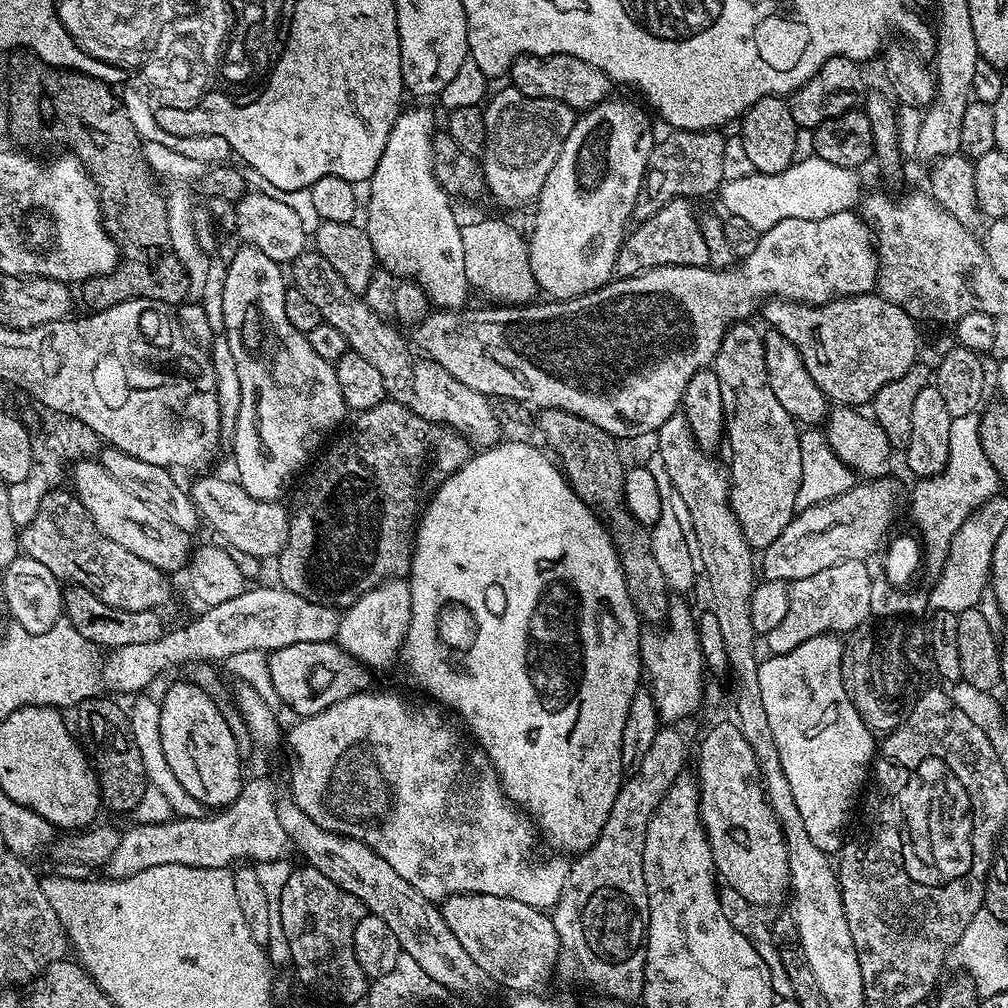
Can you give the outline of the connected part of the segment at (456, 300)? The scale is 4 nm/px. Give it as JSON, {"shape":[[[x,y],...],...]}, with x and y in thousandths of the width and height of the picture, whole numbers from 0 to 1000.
{"shape":[[[402,106],[397,112],[397,116],[391,121],[391,125],[387,129],[387,137],[383,137],[383,149],[379,149],[379,157],[375,157],[375,165],[371,169],[368,179],[364,180],[365,187],[365,222],[363,221],[363,229],[367,236],[367,244],[371,244],[371,252],[373,253],[373,261],[376,265],[382,266],[384,270],[388,270],[394,276],[409,276],[413,281],[419,284],[419,288],[423,288],[426,299],[434,307],[437,308],[456,308],[465,301],[464,290],[466,291],[466,283],[462,276],[462,256],[458,248],[458,225],[457,219],[452,219],[452,210],[447,206],[446,195],[444,191],[438,188],[438,185],[435,181],[435,177],[431,177],[431,165],[429,164],[429,137],[431,134],[431,126],[429,127],[429,111],[425,107],[405,107]]]}

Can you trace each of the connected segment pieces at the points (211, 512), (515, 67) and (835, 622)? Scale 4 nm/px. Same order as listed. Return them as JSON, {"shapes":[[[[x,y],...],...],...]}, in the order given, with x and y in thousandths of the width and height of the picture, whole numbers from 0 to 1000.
{"shapes":[[[[202,472],[188,483],[190,499],[195,509],[207,520],[210,528],[221,530],[227,545],[252,551],[259,558],[277,552],[286,533],[287,505],[272,496],[254,496],[233,475],[221,476],[218,472]]],[[[562,54],[514,57],[508,61],[506,83],[523,95],[553,99],[572,109],[588,107],[596,100],[604,98],[606,91],[603,90],[609,87],[608,80],[604,79],[600,71],[593,69],[593,65],[585,65],[585,62],[577,62],[577,58]]],[[[836,556],[831,562],[804,569],[804,573],[785,576],[784,605],[780,605],[780,613],[768,625],[760,628],[761,646],[767,651],[780,649],[809,631],[840,629],[858,618],[864,612],[863,585],[867,574],[866,568],[861,568],[861,562],[855,556]]]]}

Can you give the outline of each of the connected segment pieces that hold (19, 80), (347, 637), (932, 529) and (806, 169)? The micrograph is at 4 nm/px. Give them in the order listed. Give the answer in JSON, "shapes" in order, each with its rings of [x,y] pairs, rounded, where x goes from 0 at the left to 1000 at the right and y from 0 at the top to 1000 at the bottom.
{"shapes":[[[[16,50],[8,58],[8,135],[20,142],[17,144],[32,149],[36,149],[39,143],[61,143],[63,146],[61,148],[76,155],[83,162],[83,168],[95,182],[95,193],[99,196],[99,217],[103,220],[107,235],[119,248],[119,261],[112,270],[82,279],[83,298],[88,302],[88,307],[102,308],[120,302],[122,298],[136,296],[153,298],[164,304],[184,301],[186,272],[170,244],[164,191],[147,166],[143,144],[132,121],[129,121],[120,96],[102,79],[87,75],[84,71],[72,71],[69,67],[56,67],[53,63],[42,62],[42,58],[33,52]]],[[[404,574],[384,575],[340,604],[333,635],[338,643],[348,649],[349,654],[356,655],[362,661],[389,659],[392,655],[394,658],[406,617],[407,581]]],[[[971,408],[954,411],[954,415],[944,415],[942,454],[938,454],[938,462],[929,472],[910,475],[905,484],[905,508],[909,511],[910,524],[908,527],[917,543],[920,559],[922,556],[930,566],[938,562],[942,538],[946,530],[950,530],[950,522],[958,518],[963,508],[970,506],[993,487],[992,469],[986,466],[982,454],[978,454],[978,446],[974,446],[972,415]]],[[[809,153],[799,159],[790,159],[772,173],[761,175],[747,170],[745,174],[719,178],[712,188],[712,195],[721,213],[736,216],[754,231],[764,228],[764,224],[772,224],[772,220],[780,216],[811,218],[840,210],[850,205],[855,194],[854,172],[850,168],[827,165],[827,161],[819,161]]]]}

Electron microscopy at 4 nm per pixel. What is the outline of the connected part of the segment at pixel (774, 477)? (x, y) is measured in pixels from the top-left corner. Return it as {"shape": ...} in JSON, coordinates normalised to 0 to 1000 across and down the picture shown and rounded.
{"shape":[[[731,319],[718,326],[718,334],[708,358],[708,368],[718,396],[720,440],[722,437],[722,444],[726,447],[722,501],[726,503],[726,510],[742,543],[757,546],[776,530],[776,526],[780,526],[792,507],[790,491],[796,478],[795,426],[786,413],[780,411],[780,406],[772,400],[772,395],[768,395],[768,387],[764,387],[764,375],[760,375],[758,334],[755,326],[750,326],[746,319]]]}

